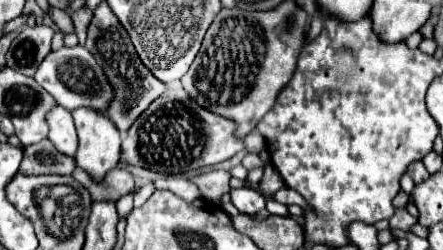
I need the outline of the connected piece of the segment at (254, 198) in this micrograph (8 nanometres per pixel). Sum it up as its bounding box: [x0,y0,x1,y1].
[230,187,266,215]

